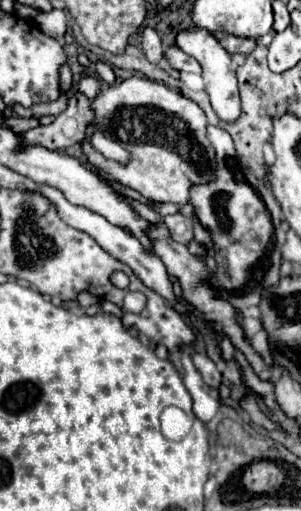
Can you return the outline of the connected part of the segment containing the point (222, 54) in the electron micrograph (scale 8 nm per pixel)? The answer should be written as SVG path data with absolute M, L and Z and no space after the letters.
M195 28L195 30L181 30L177 34L177 46L193 56L201 68L203 68L203 80L205 80L205 88L209 92L211 98L211 106L217 112L217 116L225 122L233 122L237 120L239 112L241 112L241 104L239 104L239 88L237 88L237 78L235 78L235 70L231 64L231 54L219 44L219 40L213 36L213 32L207 32L205 28Z

